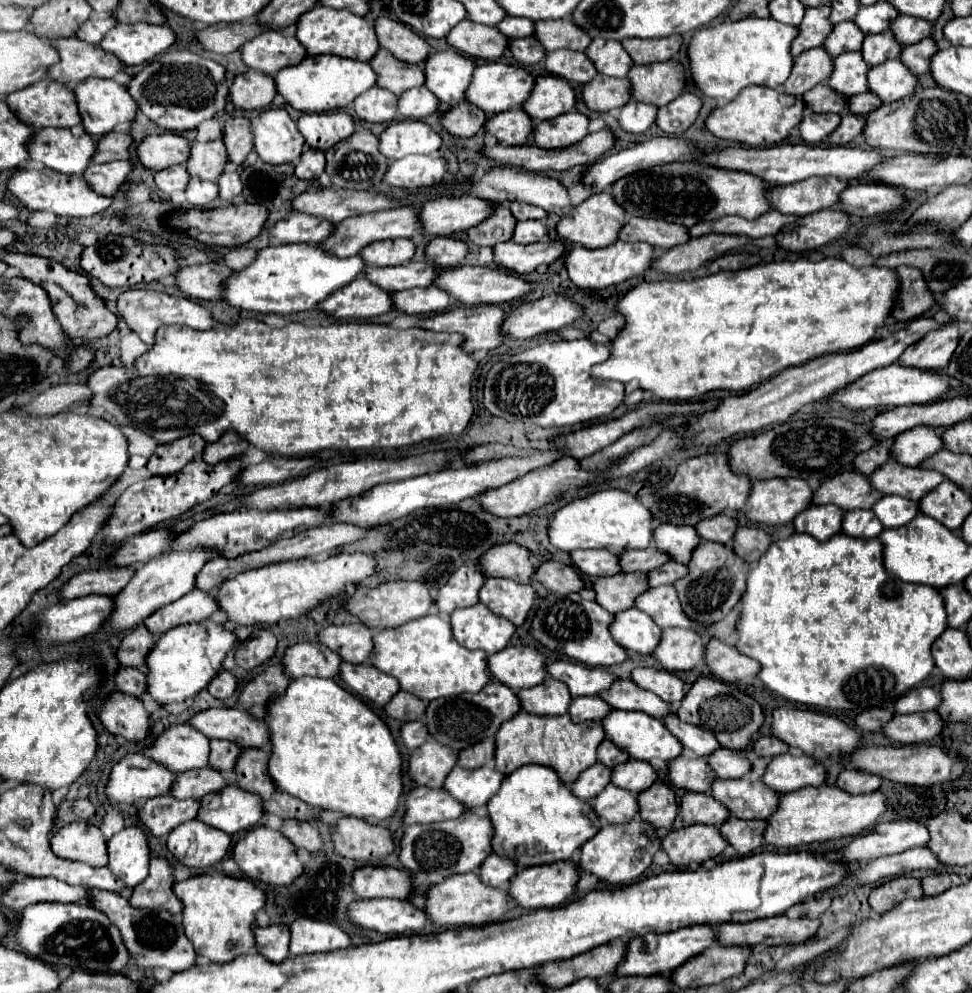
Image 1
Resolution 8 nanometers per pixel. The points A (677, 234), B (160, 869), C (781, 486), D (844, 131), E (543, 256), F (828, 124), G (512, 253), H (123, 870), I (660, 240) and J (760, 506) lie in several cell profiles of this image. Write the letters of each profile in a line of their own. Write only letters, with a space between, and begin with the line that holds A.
A I
B
C J
D
E G
F
H

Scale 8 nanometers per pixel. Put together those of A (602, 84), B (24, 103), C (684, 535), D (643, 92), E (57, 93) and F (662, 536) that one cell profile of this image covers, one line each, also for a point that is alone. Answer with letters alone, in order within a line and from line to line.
A
B E
C F
D

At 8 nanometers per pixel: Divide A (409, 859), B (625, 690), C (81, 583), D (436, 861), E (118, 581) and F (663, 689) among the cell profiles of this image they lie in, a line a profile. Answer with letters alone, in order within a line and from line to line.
A D
B
C E
F

